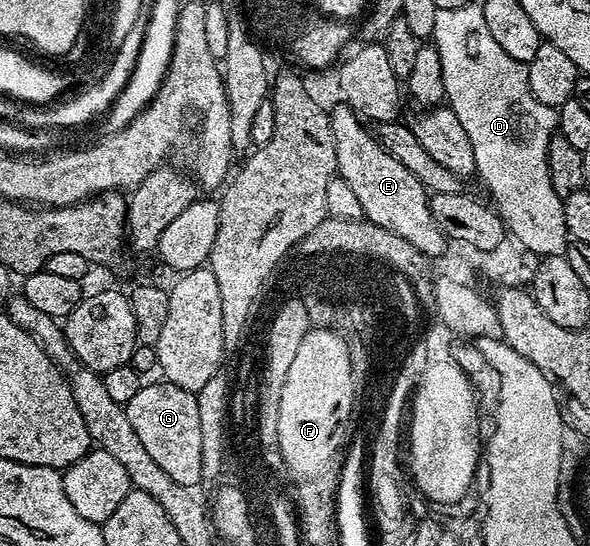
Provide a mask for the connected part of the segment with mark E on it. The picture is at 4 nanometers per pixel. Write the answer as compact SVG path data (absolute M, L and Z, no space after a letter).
M341 102L329 112L329 121L331 122L331 134L335 142L335 158L337 159L336 175L342 176L351 186L352 192L359 198L361 215L364 219L370 220L377 226L385 227L387 231L394 232L400 238L407 238L415 250L419 250L426 258L436 258L445 248L447 237L441 231L441 227L435 222L435 218L429 209L430 193L425 191L419 178L399 162L380 142L377 141L376 135L369 132L360 116L349 107L348 104Z

